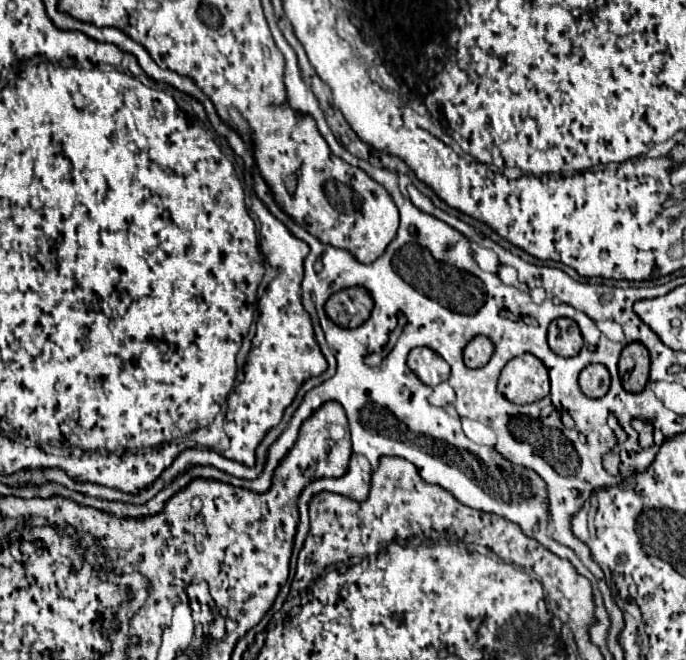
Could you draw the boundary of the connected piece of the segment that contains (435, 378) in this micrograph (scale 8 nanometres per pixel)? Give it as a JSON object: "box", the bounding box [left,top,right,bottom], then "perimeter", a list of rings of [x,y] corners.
{"box":[407,347,449,387],"perimeter":[[[415,347],[409,353],[407,365],[429,387],[433,387],[441,381],[447,381],[447,377],[449,377],[449,365],[445,363],[445,359],[427,347]]]}

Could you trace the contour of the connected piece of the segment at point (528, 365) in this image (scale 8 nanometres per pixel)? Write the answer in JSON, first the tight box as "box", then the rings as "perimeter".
{"box":[497,353,549,403],"perimeter":[[[523,353],[503,367],[497,387],[513,403],[535,403],[549,393],[549,373],[541,359]]]}

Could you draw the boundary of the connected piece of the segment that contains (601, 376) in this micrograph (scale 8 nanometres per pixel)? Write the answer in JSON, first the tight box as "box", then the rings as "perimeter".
{"box":[579,363,609,397],"perimeter":[[[591,363],[587,365],[581,375],[579,375],[579,385],[581,385],[581,391],[587,395],[587,397],[603,397],[609,389],[609,371],[605,365],[601,363]]]}

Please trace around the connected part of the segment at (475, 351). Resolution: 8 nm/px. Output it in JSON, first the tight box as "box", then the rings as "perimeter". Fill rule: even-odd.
{"box":[463,335,493,367],"perimeter":[[[485,335],[473,337],[463,351],[467,367],[483,367],[491,359],[491,355],[493,355],[493,343]]]}

